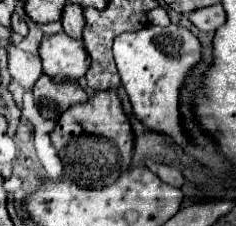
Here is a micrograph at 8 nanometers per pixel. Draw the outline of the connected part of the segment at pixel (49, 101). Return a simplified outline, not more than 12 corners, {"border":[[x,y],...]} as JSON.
{"border":[[45,73],[33,97],[45,119],[57,121],[71,105],[87,101],[73,79],[55,81]]}

